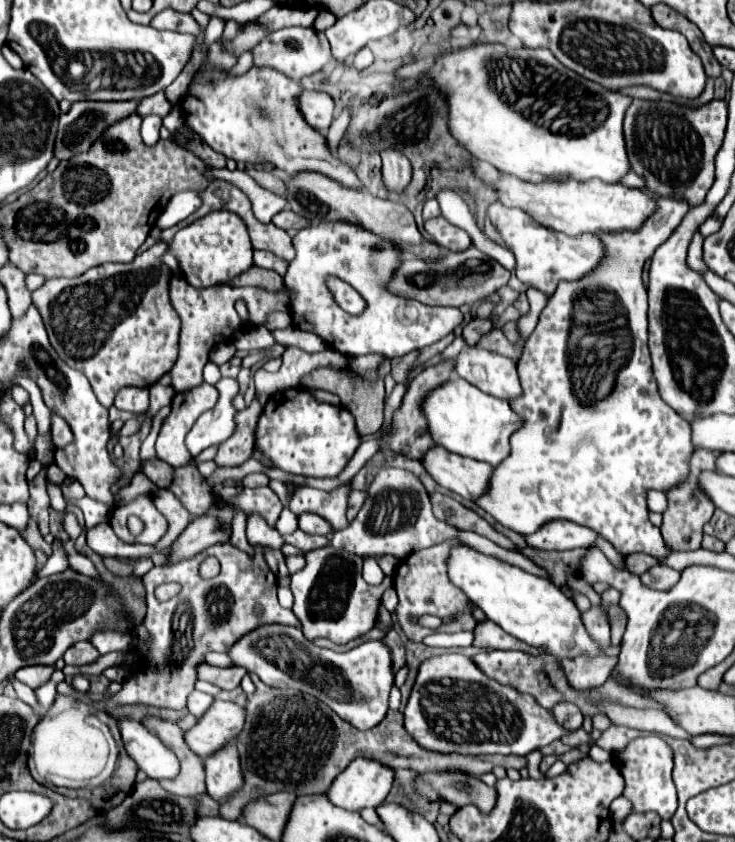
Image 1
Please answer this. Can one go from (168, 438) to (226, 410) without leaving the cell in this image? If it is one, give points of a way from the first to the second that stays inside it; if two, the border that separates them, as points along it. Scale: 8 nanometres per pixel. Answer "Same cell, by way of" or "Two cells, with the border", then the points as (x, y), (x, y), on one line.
Two cells, with the border (192, 459), (185, 444), (185, 438), (193, 424), (198, 420)

